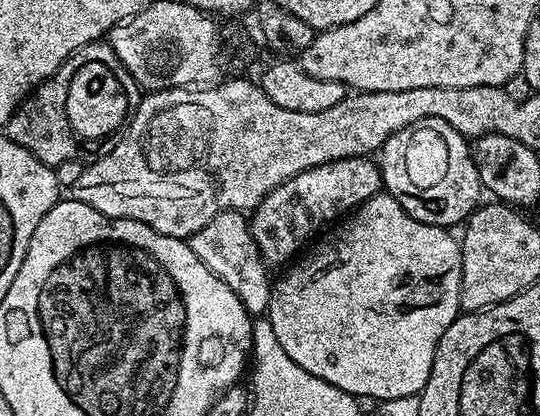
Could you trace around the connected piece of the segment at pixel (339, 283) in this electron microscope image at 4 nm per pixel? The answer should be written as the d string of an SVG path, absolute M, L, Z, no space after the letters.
M387 192L363 202L336 228L317 254L301 257L293 270L275 283L266 311L270 328L298 368L306 368L318 380L355 394L357 399L419 394L430 376L434 352L446 328L461 313L462 252L457 235L443 226L414 220Z

